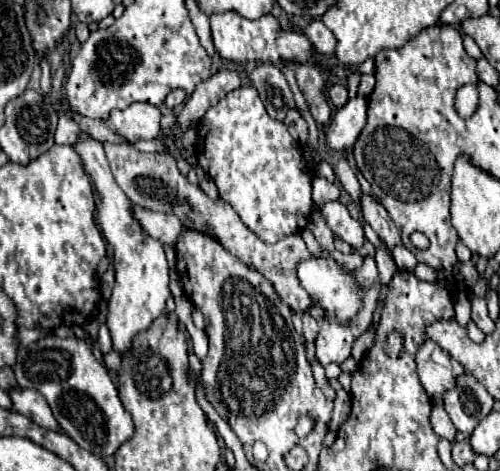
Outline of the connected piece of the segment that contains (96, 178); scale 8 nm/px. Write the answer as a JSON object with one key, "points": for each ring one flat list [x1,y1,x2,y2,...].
{"points":[[79,133,73,149,79,153,85,171,91,175,91,181,99,193,97,203,97,223,113,249,113,267,115,267,115,287,109,299,109,313,107,313,107,327,113,339,113,351,123,355,131,349,131,341,137,333,147,329,155,317,165,313,165,301,171,295,169,291,169,267,165,259,163,245,143,233,141,225,133,219,131,203,127,195,115,183,107,157,103,153,103,145,95,141,87,133]]}

